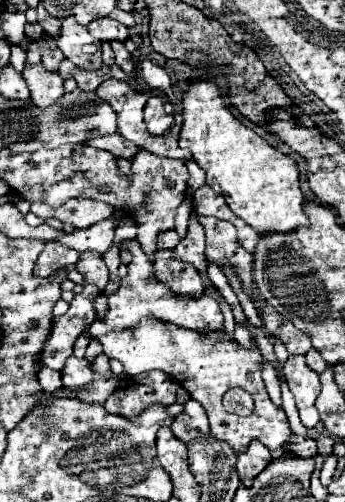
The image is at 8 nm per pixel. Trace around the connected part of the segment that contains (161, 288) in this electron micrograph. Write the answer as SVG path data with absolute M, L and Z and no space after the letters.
M124 240L120 244L120 248L130 252L132 260L128 264L128 274L120 280L120 288L114 294L108 296L108 312L100 320L102 324L130 328L134 322L138 322L146 316L154 316L154 318L160 318L164 322L170 322L170 324L176 324L176 326L182 326L182 328L192 328L192 330L198 330L198 332L212 332L212 330L222 328L224 320L222 320L220 306L210 294L206 294L206 292L200 294L200 296L174 294L166 284L156 280L154 264L144 254L138 240Z

